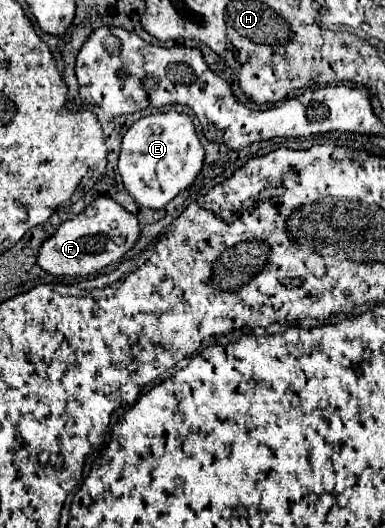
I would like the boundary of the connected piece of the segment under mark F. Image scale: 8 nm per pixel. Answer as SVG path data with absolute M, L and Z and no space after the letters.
M98 197L90 209L94 215L82 211L74 219L68 219L58 225L52 237L48 237L36 257L36 265L54 277L84 277L96 273L112 263L116 263L138 239L140 225L138 219L128 213L110 197Z

